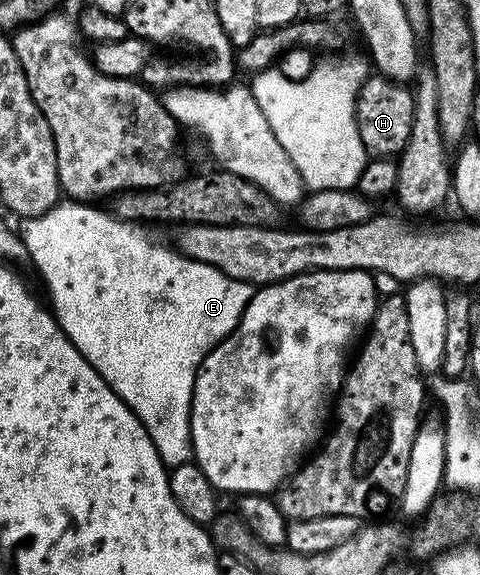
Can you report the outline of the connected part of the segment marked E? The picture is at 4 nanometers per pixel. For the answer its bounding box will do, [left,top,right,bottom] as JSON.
[17,201,253,469]

